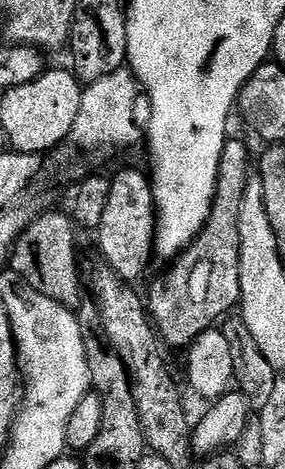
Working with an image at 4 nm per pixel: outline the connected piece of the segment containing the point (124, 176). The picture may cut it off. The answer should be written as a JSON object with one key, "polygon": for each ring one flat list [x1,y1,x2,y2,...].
{"polygon":[[125,167,110,178,111,197,107,197,107,210,103,221,96,227,97,243,101,246,100,258,127,281,138,281,145,275,149,262,155,259,157,237,157,206,153,200,150,176,133,167]]}

